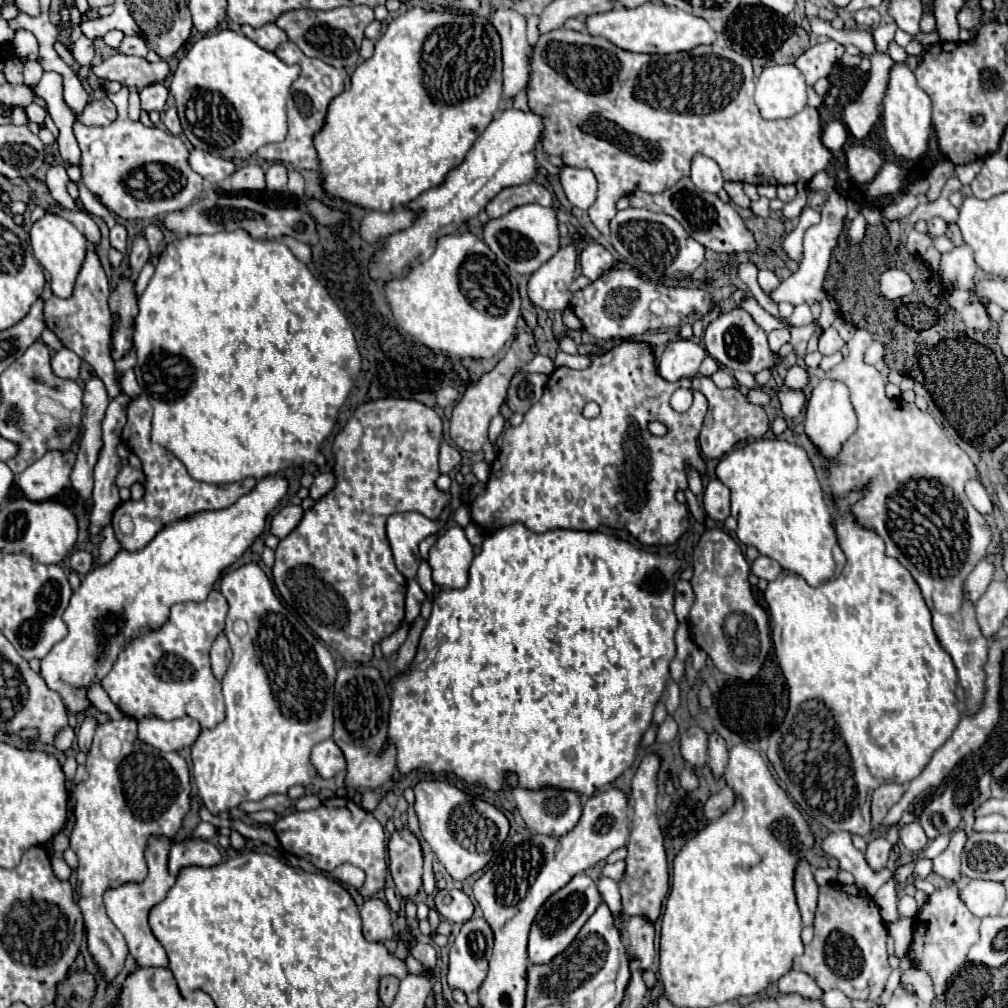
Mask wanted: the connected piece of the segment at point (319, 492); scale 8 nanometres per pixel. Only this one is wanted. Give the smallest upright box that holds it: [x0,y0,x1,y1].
[309,473,333,499]

